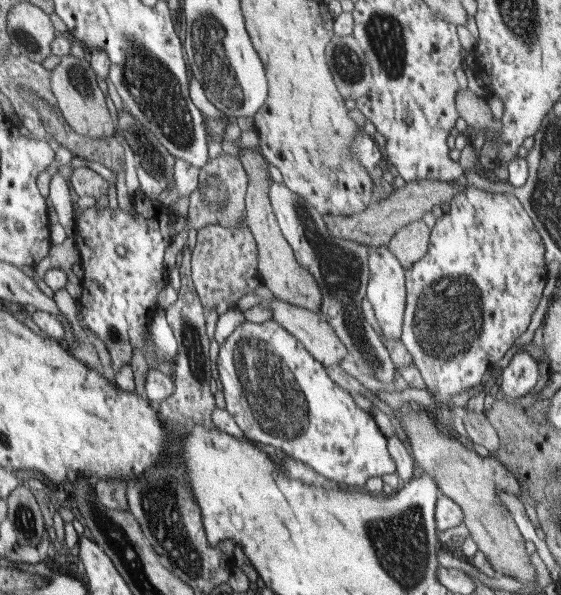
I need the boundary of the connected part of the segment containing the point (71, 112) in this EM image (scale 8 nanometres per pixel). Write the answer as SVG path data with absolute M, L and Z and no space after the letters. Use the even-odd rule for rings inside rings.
M72 55L64 56L56 68L50 70L53 94L57 99L58 109L68 125L92 142L114 134L114 119L106 106L105 94L96 82L96 75L88 59Z

